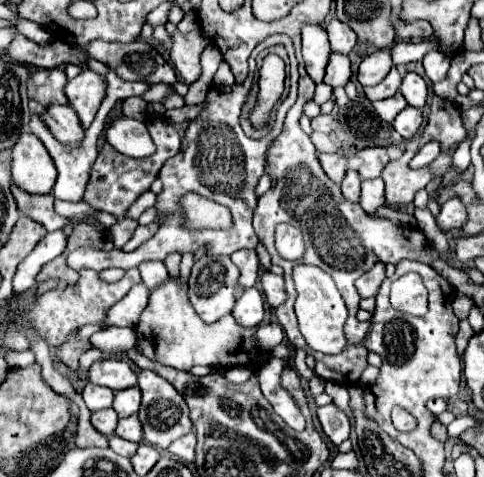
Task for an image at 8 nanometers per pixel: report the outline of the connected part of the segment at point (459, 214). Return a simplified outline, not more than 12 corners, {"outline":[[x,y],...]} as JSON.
{"outline":[[456,197],[442,205],[436,217],[440,229],[464,225],[468,215]]}

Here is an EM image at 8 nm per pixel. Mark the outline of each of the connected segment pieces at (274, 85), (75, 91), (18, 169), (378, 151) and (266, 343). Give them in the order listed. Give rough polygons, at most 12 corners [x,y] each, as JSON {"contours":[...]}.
{"contours":[[[264,57],[258,75],[254,127],[266,125],[284,91],[284,61]],[[84,69],[66,95],[88,129],[106,97],[102,75]],[[22,133],[12,147],[12,177],[46,195],[56,167],[38,137]],[[384,147],[358,151],[362,179],[380,177],[390,161]],[[278,323],[258,327],[260,349],[270,351],[282,343]]]}

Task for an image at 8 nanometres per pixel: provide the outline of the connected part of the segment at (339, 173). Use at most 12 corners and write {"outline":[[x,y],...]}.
{"outline":[[320,153],[326,175],[340,183],[346,173],[346,159],[336,153]]}

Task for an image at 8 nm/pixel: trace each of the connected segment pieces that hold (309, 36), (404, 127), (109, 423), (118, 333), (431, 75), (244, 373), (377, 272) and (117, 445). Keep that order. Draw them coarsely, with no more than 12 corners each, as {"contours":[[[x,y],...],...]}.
{"contours":[[[322,27],[302,29],[302,57],[312,81],[320,83],[330,57]],[[406,107],[392,125],[412,139],[422,125],[422,111]],[[114,409],[92,413],[92,425],[106,437],[114,435]],[[104,327],[90,337],[102,351],[126,353],[136,347],[130,327]],[[438,51],[424,57],[424,69],[432,83],[446,77],[450,61]],[[246,367],[232,368],[225,377],[232,383],[247,381],[253,372]],[[384,263],[356,281],[362,297],[376,297],[384,281]],[[110,439],[112,451],[122,457],[132,457],[138,449],[136,443],[120,439]]]}

